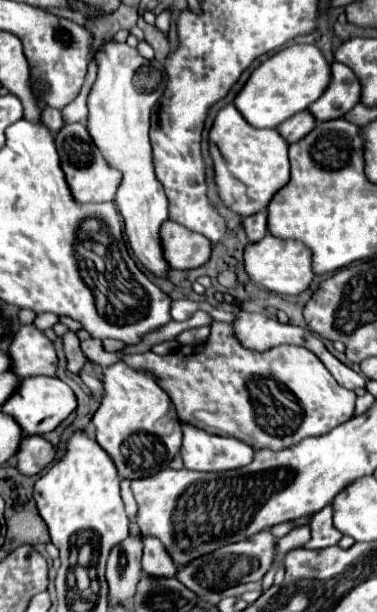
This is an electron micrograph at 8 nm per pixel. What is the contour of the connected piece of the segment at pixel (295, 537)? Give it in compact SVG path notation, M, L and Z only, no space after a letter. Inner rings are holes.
M309 525L295 527L291 533L287 533L287 535L281 537L281 539L277 539L277 543L275 543L275 557L279 557L279 561L281 561L283 555L285 555L289 549L301 547L301 545L305 545L309 539L311 539L311 527L309 527Z

